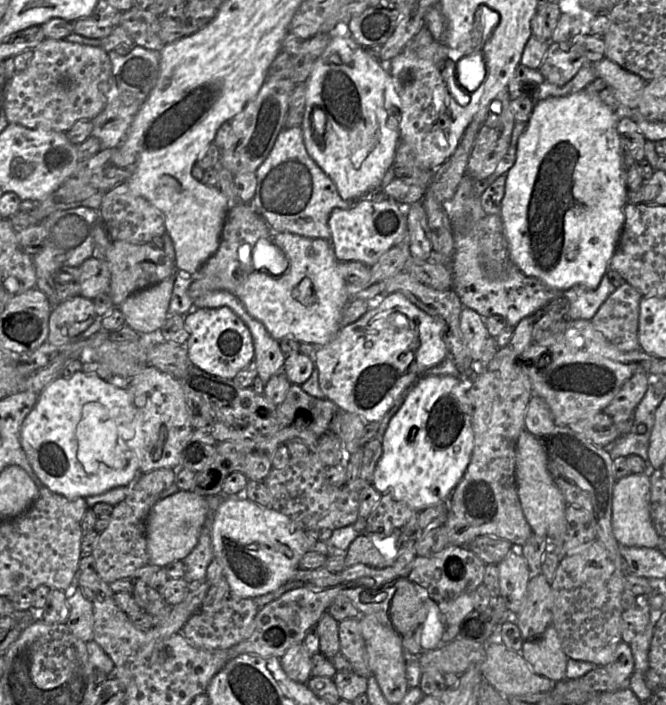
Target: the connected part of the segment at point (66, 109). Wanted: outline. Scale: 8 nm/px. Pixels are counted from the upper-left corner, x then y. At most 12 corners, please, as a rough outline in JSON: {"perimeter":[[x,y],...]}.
{"perimeter":[[45,39],[4,87],[9,123],[66,133],[102,112],[100,46]]}

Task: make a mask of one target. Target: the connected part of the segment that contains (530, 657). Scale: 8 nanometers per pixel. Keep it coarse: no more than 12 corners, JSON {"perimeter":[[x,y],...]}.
{"perimeter":[[553,625],[519,653],[536,674],[565,678],[568,657]]}

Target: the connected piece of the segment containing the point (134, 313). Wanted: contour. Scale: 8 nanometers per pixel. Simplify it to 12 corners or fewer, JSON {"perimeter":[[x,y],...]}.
{"perimeter":[[173,278],[119,306],[126,325],[157,335],[168,317]]}

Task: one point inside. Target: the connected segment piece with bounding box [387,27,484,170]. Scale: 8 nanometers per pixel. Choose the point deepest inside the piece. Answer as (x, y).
(432, 123)

